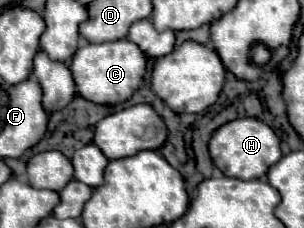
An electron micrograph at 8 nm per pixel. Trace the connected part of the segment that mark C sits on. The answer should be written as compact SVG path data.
M119 39L111 43L89 43L77 49L71 61L71 73L77 85L77 93L93 103L103 105L117 105L127 99L139 89L143 75L145 75L147 59L137 45L129 39Z

